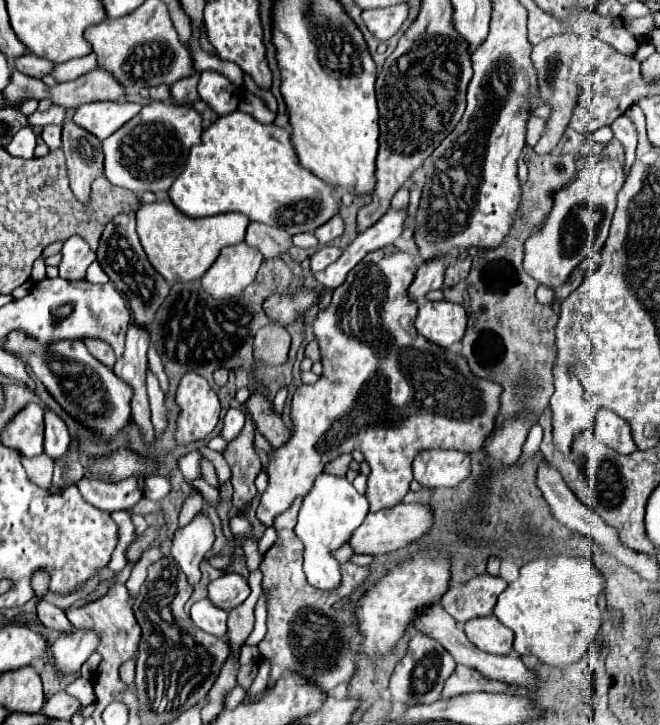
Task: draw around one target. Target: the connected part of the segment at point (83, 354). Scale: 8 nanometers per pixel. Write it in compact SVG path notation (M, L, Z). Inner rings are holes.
M12 330L4 340L4 350L24 360L32 368L36 378L48 388L48 392L58 400L58 404L70 416L80 420L84 426L94 428L98 434L112 438L130 418L128 402L130 402L132 390L126 382L122 382L110 370L116 362L116 356L104 340L84 338L82 342L80 340L56 340L50 344L42 344L34 336L28 336L24 330Z

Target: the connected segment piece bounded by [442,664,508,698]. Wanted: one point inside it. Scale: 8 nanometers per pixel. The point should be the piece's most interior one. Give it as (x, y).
(463, 680)

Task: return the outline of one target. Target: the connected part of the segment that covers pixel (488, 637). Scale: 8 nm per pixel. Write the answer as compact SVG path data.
M496 616L474 618L464 624L464 632L472 644L488 654L510 654L514 632L506 628Z

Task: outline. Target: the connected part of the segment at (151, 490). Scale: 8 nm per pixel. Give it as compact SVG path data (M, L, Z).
M150 476L146 478L146 484L144 484L144 496L158 502L158 500L164 500L172 490L172 484L170 484L170 478L168 476Z

